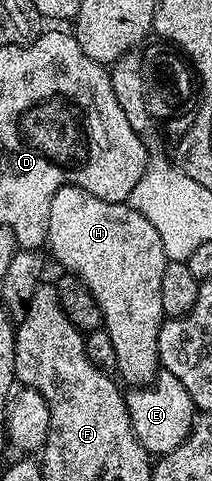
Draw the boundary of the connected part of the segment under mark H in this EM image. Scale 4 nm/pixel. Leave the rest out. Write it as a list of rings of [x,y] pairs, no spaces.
[[[62,187],[49,205],[46,246],[51,247],[51,255],[63,266],[62,270],[79,276],[89,293],[93,293],[103,314],[103,327],[117,352],[115,371],[118,378],[127,385],[150,383],[160,370],[157,337],[165,318],[161,305],[161,273],[165,273],[165,265],[169,262],[168,248],[165,240],[157,237],[157,229],[127,203],[101,201],[101,197],[93,197],[93,193],[85,193],[80,187]]]

